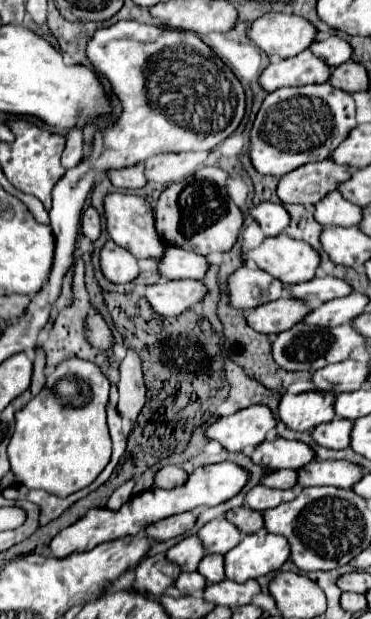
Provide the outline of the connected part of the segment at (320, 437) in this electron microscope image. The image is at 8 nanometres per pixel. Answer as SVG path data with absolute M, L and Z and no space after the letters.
M336 415L332 421L316 427L312 435L314 435L316 443L320 443L326 449L344 449L350 445L352 427L354 427L354 421Z

